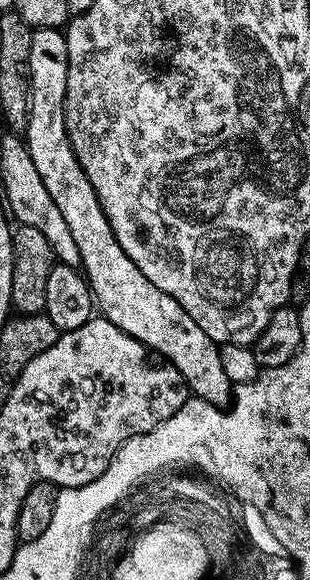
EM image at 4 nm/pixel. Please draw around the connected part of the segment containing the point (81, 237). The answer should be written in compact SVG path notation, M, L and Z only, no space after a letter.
M36 29L33 32L33 47L29 47L29 71L31 72L31 114L29 115L29 127L25 134L27 150L33 158L33 164L41 174L41 180L45 182L45 187L49 191L53 203L57 203L57 208L61 211L61 216L65 218L65 224L69 226L69 231L73 234L73 239L77 243L77 251L81 251L82 272L85 274L87 284L91 287L91 295L96 306L101 308L102 316L107 318L109 323L121 327L133 339L137 339L141 344L147 346L148 350L160 353L162 360L171 364L185 379L188 390L196 398L207 400L211 404L219 405L232 400L233 386L231 380L225 375L219 346L189 319L189 315L165 291L153 287L145 275L121 251L121 243L113 235L113 227L109 227L109 219L93 191L93 183L85 175L73 147L69 143L69 135L65 127L65 87L67 86L67 38L58 29Z

